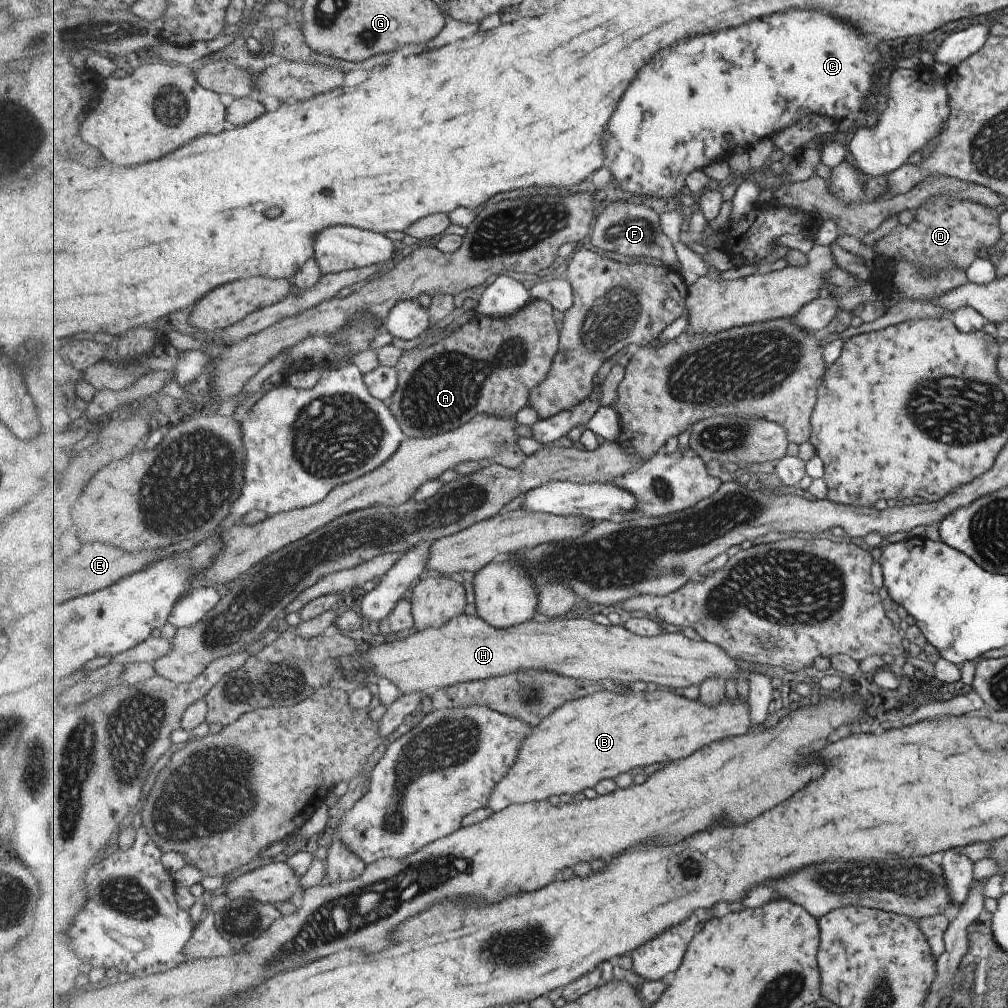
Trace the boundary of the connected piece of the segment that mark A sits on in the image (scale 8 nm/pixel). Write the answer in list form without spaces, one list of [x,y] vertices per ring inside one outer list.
[[[546,300],[532,301],[516,315],[496,319],[476,314],[456,332],[428,347],[408,350],[396,364],[399,386],[389,399],[390,409],[409,438],[430,437],[463,426],[475,415],[515,417],[530,402],[530,394],[551,372],[560,349],[560,331],[555,322],[555,307]]]

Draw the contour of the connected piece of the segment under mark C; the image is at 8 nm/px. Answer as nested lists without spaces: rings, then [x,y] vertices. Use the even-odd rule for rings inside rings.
[[[789,10],[785,14],[775,14],[775,16],[769,16],[765,20],[757,20],[753,24],[747,24],[743,28],[737,28],[737,30],[727,30],[727,32],[717,32],[717,34],[711,34],[711,36],[697,36],[697,38],[689,38],[681,44],[675,46],[675,52],[673,48],[669,50],[663,50],[659,52],[643,70],[641,74],[635,78],[635,82],[631,84],[631,88],[627,90],[627,94],[623,96],[615,116],[611,118],[611,124],[609,124],[609,130],[607,134],[603,136],[603,144],[607,148],[606,163],[605,166],[611,171],[613,180],[616,186],[620,190],[626,190],[633,192],[637,195],[645,195],[648,198],[660,197],[660,198],[674,198],[677,199],[679,194],[687,192],[685,186],[685,176],[693,170],[701,170],[705,166],[709,166],[713,160],[717,158],[724,158],[727,160],[729,154],[734,149],[735,145],[741,145],[746,149],[757,144],[761,138],[765,136],[771,137],[777,130],[785,128],[791,122],[803,118],[805,114],[814,112],[815,114],[832,118],[834,121],[838,121],[838,118],[845,118],[849,114],[859,110],[861,104],[867,106],[866,98],[869,89],[874,90],[875,82],[879,74],[887,75],[888,71],[884,65],[881,64],[878,52],[875,52],[873,48],[865,48],[863,46],[863,36],[857,34],[853,28],[845,26],[843,22],[839,20],[833,20],[825,14],[819,14],[819,12],[805,12],[805,10]],[[727,136],[733,136],[734,142],[728,143]]]

